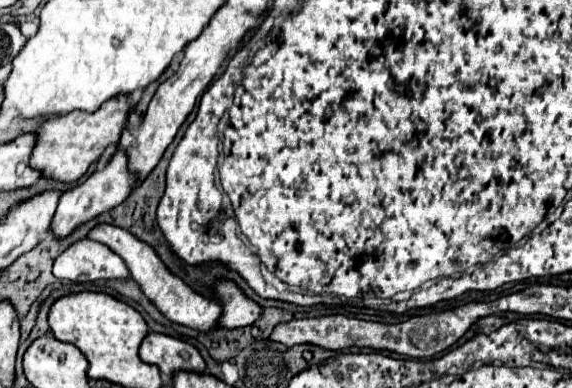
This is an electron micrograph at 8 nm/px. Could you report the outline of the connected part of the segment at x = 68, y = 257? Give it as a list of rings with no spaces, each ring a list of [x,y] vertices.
[[[83,239],[57,257],[53,275],[57,279],[85,283],[99,279],[129,279],[129,269],[107,245]]]

